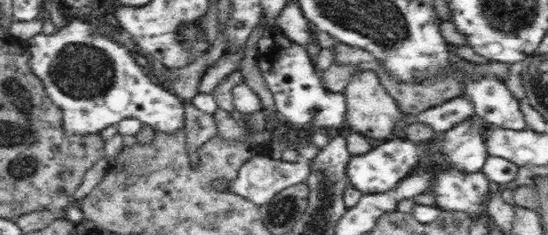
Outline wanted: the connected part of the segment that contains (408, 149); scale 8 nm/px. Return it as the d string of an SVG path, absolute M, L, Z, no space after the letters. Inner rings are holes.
M395 137L387 139L386 144L378 141L373 148L374 150L370 150L368 154L354 156L350 160L346 168L348 183L362 194L394 190L394 186L398 186L398 182L402 182L402 178L406 178L410 174L414 164L418 163L427 154L430 142L432 142L432 139L414 143L412 139L398 139Z

